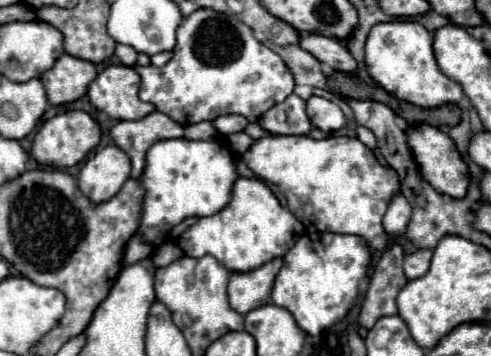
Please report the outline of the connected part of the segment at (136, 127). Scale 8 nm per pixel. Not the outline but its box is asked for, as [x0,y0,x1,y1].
[110,112,184,178]

